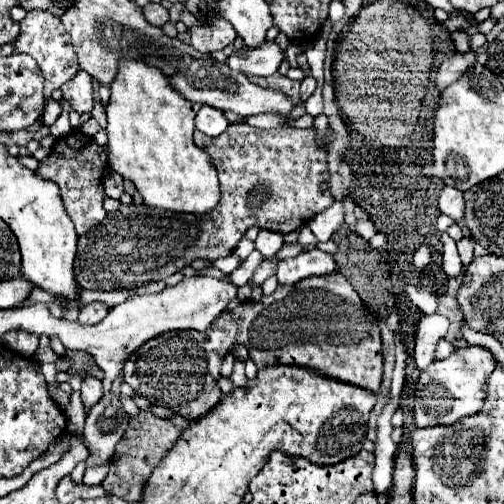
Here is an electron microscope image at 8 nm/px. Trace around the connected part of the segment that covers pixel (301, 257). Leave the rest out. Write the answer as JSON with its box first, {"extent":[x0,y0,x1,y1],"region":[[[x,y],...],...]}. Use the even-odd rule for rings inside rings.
{"extent":[275,247,337,285],"region":[[[317,247],[301,251],[293,259],[283,259],[275,267],[275,277],[279,285],[295,285],[301,279],[309,279],[315,275],[333,275],[337,273],[337,263],[331,253],[325,253]]]}

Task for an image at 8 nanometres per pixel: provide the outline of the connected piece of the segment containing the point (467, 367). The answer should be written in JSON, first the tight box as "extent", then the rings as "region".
{"extent":[415,345,495,427],"region":[[[469,345],[453,351],[443,361],[433,361],[419,377],[415,389],[415,423],[417,427],[453,425],[465,417],[477,415],[485,403],[487,379],[495,369],[493,353],[481,345]]]}

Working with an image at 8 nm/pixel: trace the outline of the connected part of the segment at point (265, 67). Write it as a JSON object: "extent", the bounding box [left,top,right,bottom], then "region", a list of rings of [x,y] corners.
{"extent":[227,37,283,75],"region":[[[237,37],[235,51],[229,55],[227,65],[245,75],[273,75],[283,61],[283,55],[275,41],[261,43],[259,47],[245,47],[245,43]]]}

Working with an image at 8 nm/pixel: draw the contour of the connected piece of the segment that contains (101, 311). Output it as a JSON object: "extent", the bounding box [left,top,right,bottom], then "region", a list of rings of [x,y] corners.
{"extent":[79,303,109,325],"region":[[[89,303],[89,305],[83,305],[81,307],[81,313],[79,313],[79,323],[81,325],[95,325],[107,313],[109,313],[109,307],[105,303]]]}

